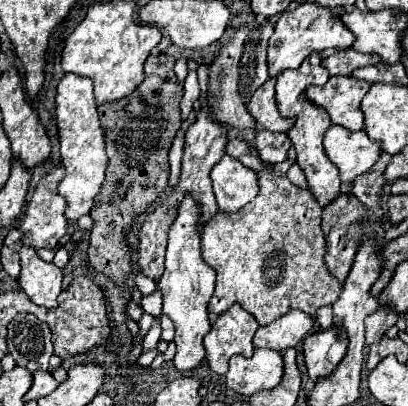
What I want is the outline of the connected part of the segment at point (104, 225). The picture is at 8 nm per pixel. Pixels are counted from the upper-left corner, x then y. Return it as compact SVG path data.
M156 54L148 56L146 78L130 96L120 102L98 106L98 116L106 136L108 170L90 210L94 228L90 230L88 260L98 272L106 274L118 284L132 274L126 230L130 230L138 214L144 214L154 206L168 184L168 150L182 124L182 94L184 88L182 84L178 84L174 74L174 56Z

